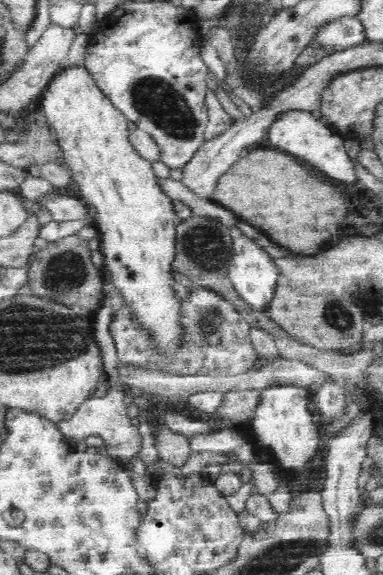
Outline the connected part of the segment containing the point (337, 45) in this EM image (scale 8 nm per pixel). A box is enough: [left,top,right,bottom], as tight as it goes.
[314,16,366,52]

